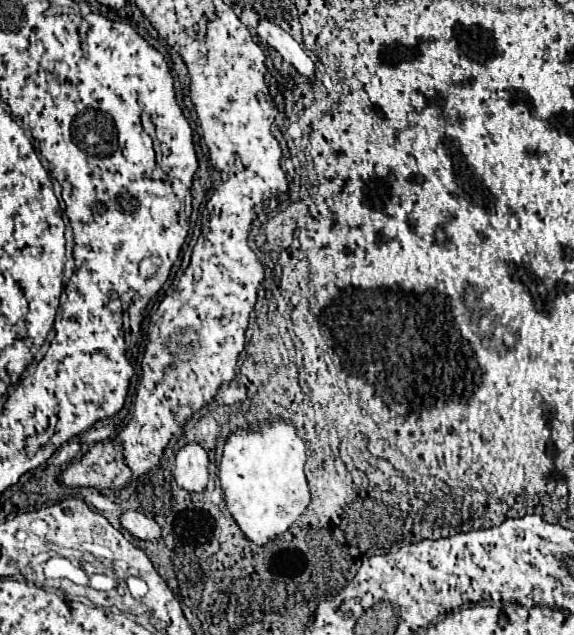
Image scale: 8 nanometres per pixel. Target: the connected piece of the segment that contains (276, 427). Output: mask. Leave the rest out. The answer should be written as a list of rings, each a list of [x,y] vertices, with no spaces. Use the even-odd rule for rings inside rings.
[[[287,422],[265,424],[259,432],[237,428],[225,442],[219,462],[219,482],[225,504],[243,536],[257,546],[267,546],[305,512],[309,504],[309,486],[303,474],[305,444]]]

